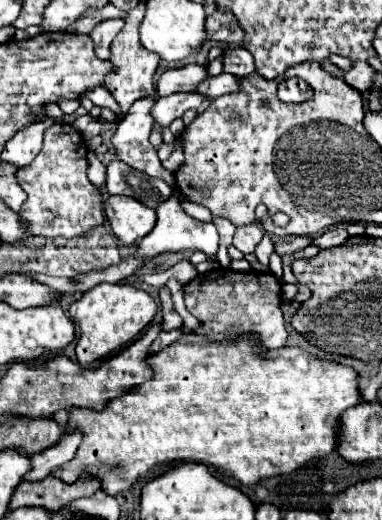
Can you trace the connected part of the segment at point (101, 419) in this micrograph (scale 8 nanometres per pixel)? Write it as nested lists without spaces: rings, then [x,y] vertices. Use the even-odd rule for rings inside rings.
[[[183,334],[161,352],[147,358],[153,378],[113,398],[105,410],[75,408],[69,412],[65,432],[81,432],[83,442],[75,458],[51,474],[63,482],[77,482],[89,474],[101,480],[101,490],[117,496],[127,490],[141,474],[163,462],[199,462],[227,476],[233,476],[245,486],[253,486],[263,478],[289,474],[301,468],[315,456],[325,456],[335,450],[339,414],[361,404],[357,388],[357,372],[337,362],[325,362],[309,356],[301,348],[277,348],[259,354],[253,338],[241,336],[237,342],[219,344],[205,336]]]

